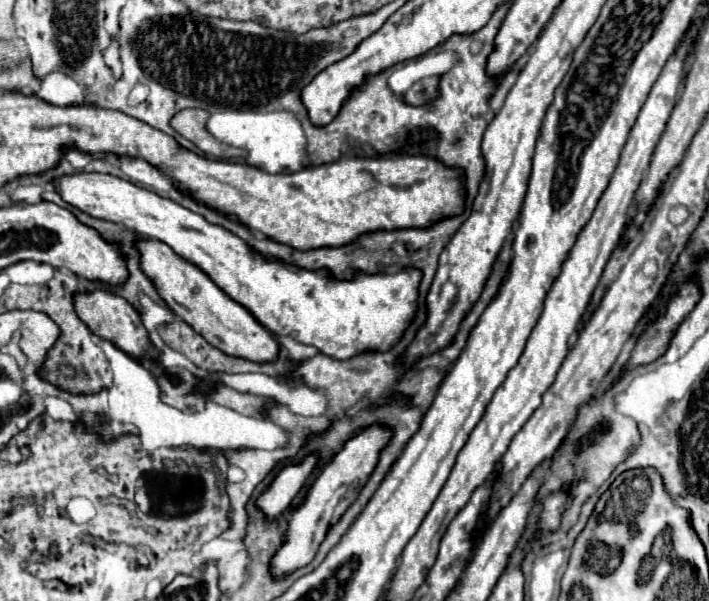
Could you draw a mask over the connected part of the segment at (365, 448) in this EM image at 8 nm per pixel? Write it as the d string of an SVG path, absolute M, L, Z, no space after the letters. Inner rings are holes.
M372 425L368 429L362 429L354 439L350 439L344 449L322 469L322 473L314 479L306 501L290 515L288 519L288 529L286 529L286 543L278 549L278 553L272 557L270 561L270 571L274 577L286 577L290 575L294 569L308 565L320 543L326 537L326 531L330 525L334 525L342 513L350 507L350 503L358 497L362 485L366 483L366 479L370 477L370 473L374 471L376 463L378 463L378 453L380 449L390 441L390 431L380 427L380 425Z

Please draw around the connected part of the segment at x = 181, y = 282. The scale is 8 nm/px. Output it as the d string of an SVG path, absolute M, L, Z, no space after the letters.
M142 239L138 241L138 249L142 255L140 267L154 281L160 297L210 345L218 347L226 355L242 357L254 363L270 363L278 359L280 343L274 339L274 335L264 325L260 325L246 307L230 299L204 271L182 257L176 257L176 253L172 253L172 249L160 241Z

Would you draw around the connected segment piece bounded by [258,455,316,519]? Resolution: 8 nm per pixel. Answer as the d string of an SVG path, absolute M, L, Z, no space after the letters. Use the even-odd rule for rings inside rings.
M310 455L302 463L288 465L276 475L272 485L258 499L258 505L262 507L262 511L266 513L268 519L276 519L282 511L286 511L290 507L292 499L298 495L300 487L312 473L314 465L316 465L316 457Z

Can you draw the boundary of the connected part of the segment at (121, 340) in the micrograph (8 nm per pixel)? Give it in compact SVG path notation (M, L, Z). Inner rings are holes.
M90 291L90 293L78 293L76 297L76 313L80 317L80 321L92 331L96 333L100 339L110 341L112 345L116 345L120 351L128 353L130 357L144 361L148 359L148 355L152 353L152 341L150 335L140 319L140 313L122 297L112 295L108 291Z

